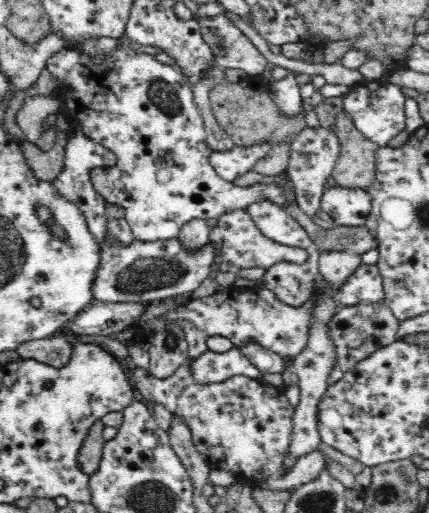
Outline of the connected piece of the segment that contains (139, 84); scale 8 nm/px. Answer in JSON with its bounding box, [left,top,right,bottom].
[46,34,296,242]

